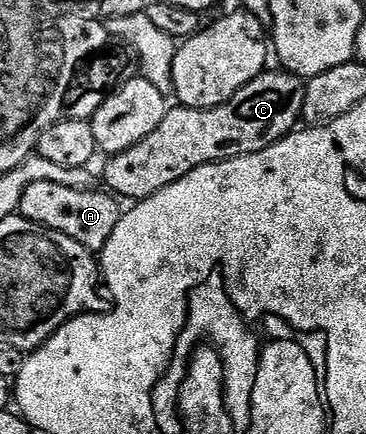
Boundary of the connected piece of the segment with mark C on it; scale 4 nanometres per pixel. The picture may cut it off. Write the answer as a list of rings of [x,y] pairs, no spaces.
[[[264,70],[253,82],[237,90],[229,102],[216,108],[168,107],[161,126],[149,138],[141,138],[137,146],[129,146],[129,150],[106,161],[103,176],[101,172],[101,180],[108,184],[104,185],[124,201],[148,200],[201,166],[260,152],[291,135],[303,114],[307,85],[302,76],[286,70],[271,71]]]

